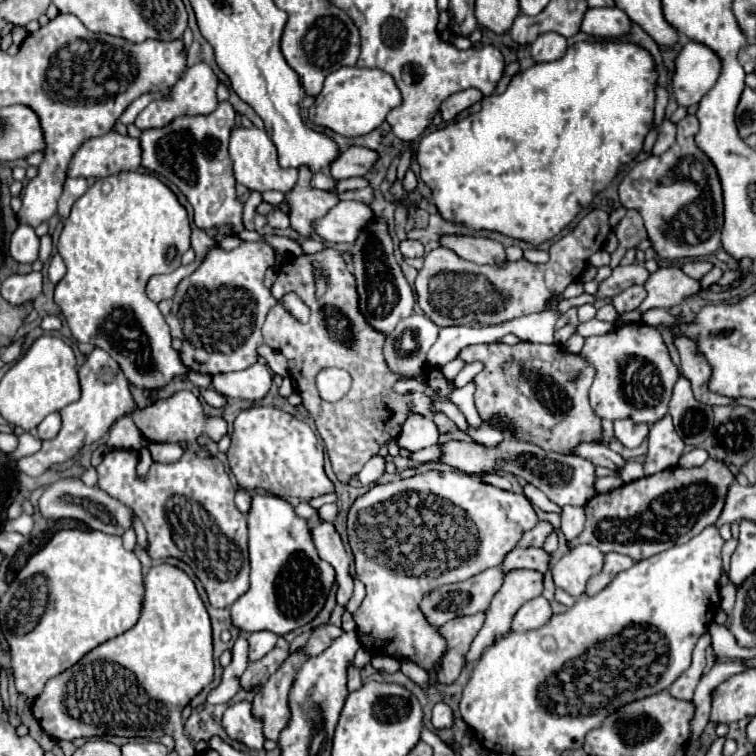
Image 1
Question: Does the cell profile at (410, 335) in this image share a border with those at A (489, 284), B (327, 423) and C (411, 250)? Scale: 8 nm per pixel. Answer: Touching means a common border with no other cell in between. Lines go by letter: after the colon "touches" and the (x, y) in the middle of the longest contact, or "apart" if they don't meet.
A: touches (431, 320)
B: touches (387, 362)
C: apart

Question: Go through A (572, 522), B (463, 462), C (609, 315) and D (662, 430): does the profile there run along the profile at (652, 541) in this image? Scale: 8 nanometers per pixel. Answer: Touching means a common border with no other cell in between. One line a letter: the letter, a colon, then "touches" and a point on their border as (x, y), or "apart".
A: touches (583, 526)
B: touches (590, 499)
C: apart
D: touches (661, 470)

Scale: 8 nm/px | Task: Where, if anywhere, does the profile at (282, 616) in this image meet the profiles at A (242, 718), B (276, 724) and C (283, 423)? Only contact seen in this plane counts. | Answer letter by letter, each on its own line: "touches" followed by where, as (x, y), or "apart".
A: apart
B: apart
C: touches (269, 493)

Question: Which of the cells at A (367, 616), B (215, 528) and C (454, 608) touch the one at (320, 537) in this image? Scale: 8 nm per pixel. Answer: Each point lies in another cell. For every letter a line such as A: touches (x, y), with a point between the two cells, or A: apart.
A: touches (351, 556)
B: apart
C: apart

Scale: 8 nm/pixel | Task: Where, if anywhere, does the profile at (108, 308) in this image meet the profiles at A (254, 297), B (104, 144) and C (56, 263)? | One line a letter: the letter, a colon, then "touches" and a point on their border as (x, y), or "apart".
A: touches (169, 327)
B: touches (116, 173)
C: touches (65, 266)

